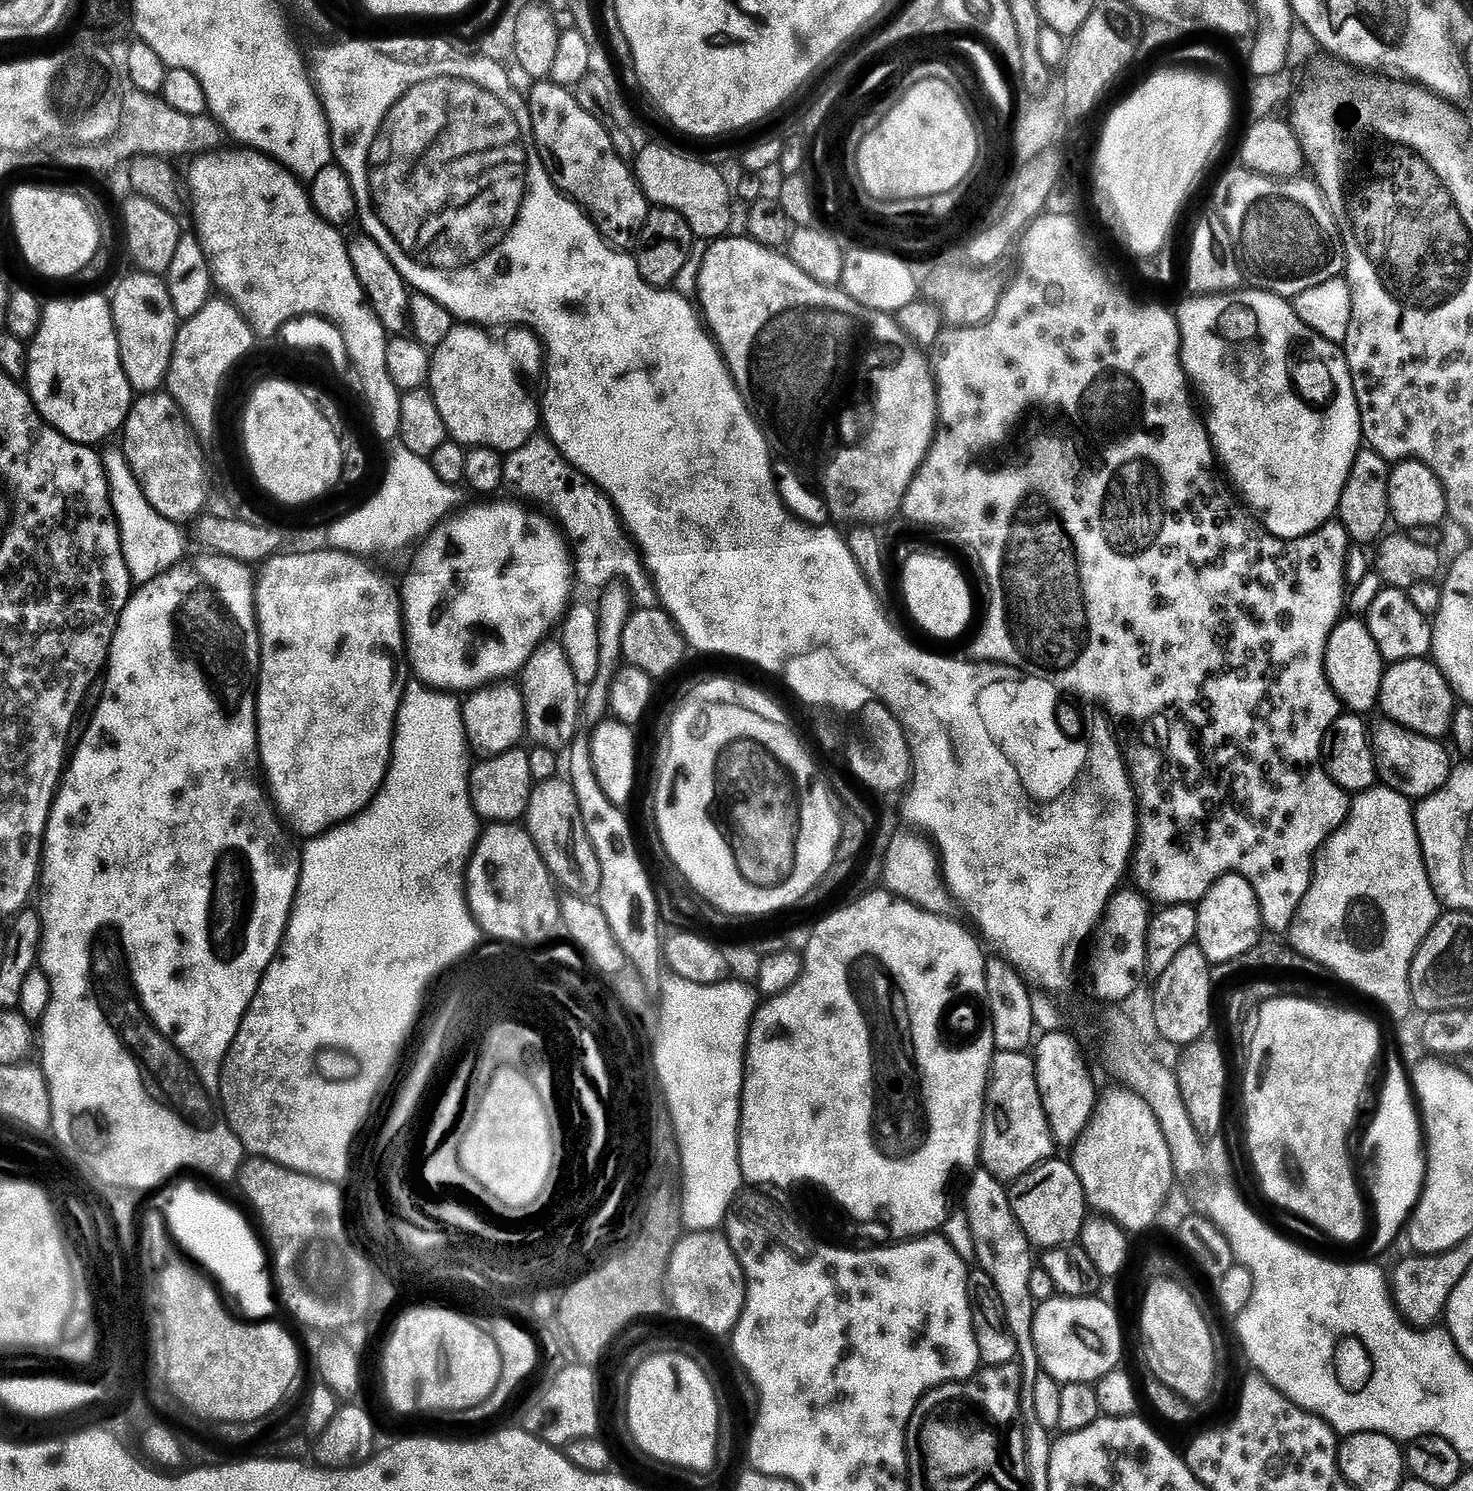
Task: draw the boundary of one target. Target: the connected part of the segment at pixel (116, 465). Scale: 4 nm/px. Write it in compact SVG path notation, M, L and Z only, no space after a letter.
M123 447L103 449L102 459L128 572L137 585L148 584L155 576L168 572L185 559L181 525L166 519L150 506L142 486L138 486L138 478L134 478L134 470L130 470L126 462Z

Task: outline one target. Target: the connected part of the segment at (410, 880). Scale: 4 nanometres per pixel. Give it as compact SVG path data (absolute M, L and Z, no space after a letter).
M412 682L408 692L403 693L400 709L396 715L396 730L392 737L392 762L388 765L388 774L384 785L372 797L371 804L358 816L351 820L329 828L327 832L309 839L308 845L303 845L300 857L300 885L296 891L296 901L292 904L292 915L288 917L288 929L284 931L284 943L281 944L278 955L271 966L265 970L260 979L258 990L248 1007L248 1013L242 1018L237 1038L240 1048L252 1048L252 1040L268 1040L272 1032L304 1032L300 1040L336 1040L336 1044L344 1044L348 1052L356 1052L356 1056L372 1056L376 1048L384 1048L396 1032L406 1031L406 1022L410 1014L416 1012L418 990L414 986L416 968L428 956L433 956L443 944L456 944L464 932L468 932L477 923L472 918L472 910L468 907L465 892L468 861L482 831L482 821L476 815L472 799L468 793L468 774L470 771L470 749L467 735L464 733L461 701L455 695L443 690L433 690L419 682Z

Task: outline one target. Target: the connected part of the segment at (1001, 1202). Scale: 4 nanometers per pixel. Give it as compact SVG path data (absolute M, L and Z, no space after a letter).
M987 1170L979 1171L973 1174L972 1181L968 1184L968 1193L964 1196L962 1208L970 1222L970 1234L974 1234L975 1263L979 1271L994 1278L994 1290L998 1290L998 1298L1002 1298L1006 1322L1010 1326L1010 1334L1014 1334L1016 1343L1022 1392L1025 1397L1030 1398L1034 1394L1034 1384L1042 1375L1038 1350L1034 1346L1034 1318L1038 1302L1030 1294L1034 1246L1022 1230L1018 1218L1014 1218L1005 1181Z

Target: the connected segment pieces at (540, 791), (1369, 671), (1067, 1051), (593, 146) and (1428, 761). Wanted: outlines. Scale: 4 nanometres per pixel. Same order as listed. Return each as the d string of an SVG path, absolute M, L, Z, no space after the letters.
M567 779L542 780L533 787L526 813L526 827L553 881L558 882L565 893L588 898L597 891L597 884L602 878L598 858L583 826L578 798Z
M1344 618L1334 626L1326 646L1324 669L1334 694L1349 713L1368 714L1379 705L1386 661L1363 619Z
M1067 1031L1045 1032L1035 1041L1036 1081L1042 1106L1046 1110L1048 1125L1052 1127L1052 1138L1057 1145L1071 1149L1083 1135L1096 1111L1098 1091L1092 1081L1085 1053Z
M555 82L533 84L536 85L526 92L532 115L532 137L557 188L597 221L613 224L612 232L616 236L622 235L624 228L643 228L650 211L650 201L641 190L633 169L624 165L620 157L623 155L618 151L611 131L607 127L604 129L603 122L591 116L568 93L565 85Z
M1383 723L1377 728L1373 727L1370 732L1379 779L1387 787L1401 792L1413 802L1437 792L1448 781L1454 767L1454 761L1448 757L1447 750L1440 745L1443 743L1431 736L1420 736L1417 732L1409 732L1401 724Z

